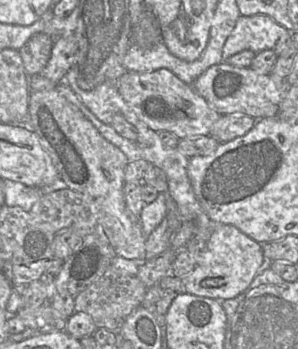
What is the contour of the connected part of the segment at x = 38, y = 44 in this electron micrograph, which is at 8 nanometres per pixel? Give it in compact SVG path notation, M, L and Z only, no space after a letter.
M40 32L33 35L18 51L28 76L40 74L46 66L56 38Z

